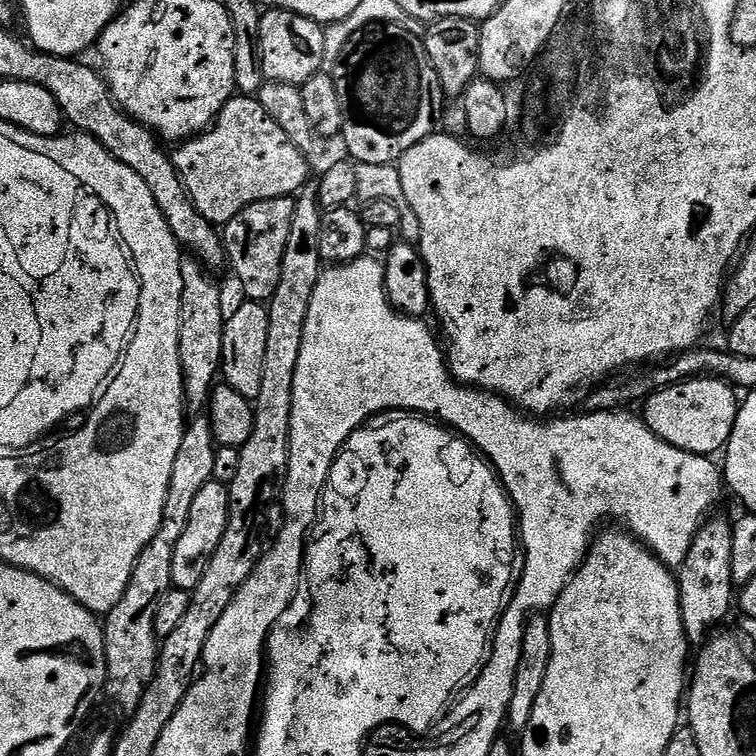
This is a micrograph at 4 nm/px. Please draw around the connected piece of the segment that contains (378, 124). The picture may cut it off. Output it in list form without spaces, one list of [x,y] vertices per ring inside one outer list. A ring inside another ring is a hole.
[[[398,24],[373,27],[351,45],[350,51],[343,57],[343,64],[344,72],[335,73],[344,111],[342,141],[356,164],[395,165],[405,159],[409,150],[418,146],[418,142],[437,131],[446,97],[438,82],[438,74],[434,74],[434,66],[430,66],[426,58],[424,42],[420,36],[412,36]]]

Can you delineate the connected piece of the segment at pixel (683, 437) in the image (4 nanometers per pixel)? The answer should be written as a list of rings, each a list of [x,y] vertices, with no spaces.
[[[703,375],[661,388],[660,391],[651,393],[643,404],[642,419],[654,434],[658,434],[658,438],[670,446],[678,446],[678,450],[712,458],[716,451],[717,455],[728,447],[728,439],[736,421],[738,392],[726,380]]]

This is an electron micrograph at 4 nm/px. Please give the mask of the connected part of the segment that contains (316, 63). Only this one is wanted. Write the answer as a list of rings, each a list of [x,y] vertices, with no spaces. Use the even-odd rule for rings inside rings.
[[[281,8],[265,11],[260,17],[260,71],[274,84],[302,85],[325,67],[324,28],[316,21]]]

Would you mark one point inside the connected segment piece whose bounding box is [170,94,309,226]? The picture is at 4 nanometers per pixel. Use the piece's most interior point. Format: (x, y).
(243, 158)

